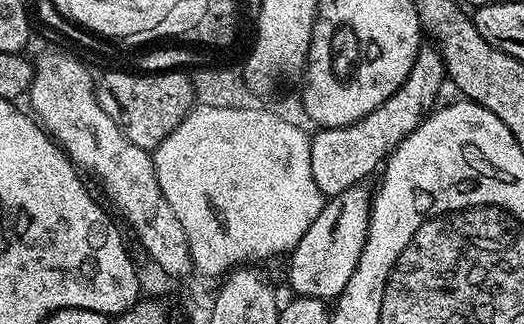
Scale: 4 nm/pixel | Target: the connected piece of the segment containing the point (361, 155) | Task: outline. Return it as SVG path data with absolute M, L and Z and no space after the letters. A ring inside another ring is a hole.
M420 46L413 69L409 69L409 77L405 77L401 89L397 89L393 97L385 97L385 101L361 117L361 121L344 127L325 127L311 135L309 166L313 168L313 181L317 181L317 189L321 189L324 197L345 193L345 189L363 183L366 175L375 170L376 174L384 166L387 156L431 114L436 106L435 98L447 79L447 70L438 46L430 46Z

